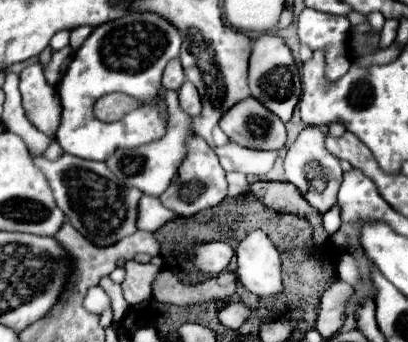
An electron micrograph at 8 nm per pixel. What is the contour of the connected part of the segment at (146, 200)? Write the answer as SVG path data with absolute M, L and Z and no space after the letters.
M143 196L139 200L139 220L137 220L139 230L155 232L163 224L167 224L175 218L179 218L179 216L173 214L173 210L165 208L157 196Z

